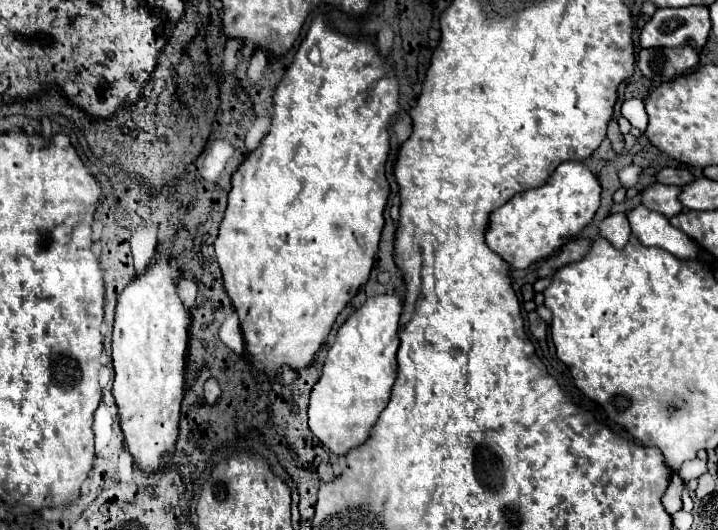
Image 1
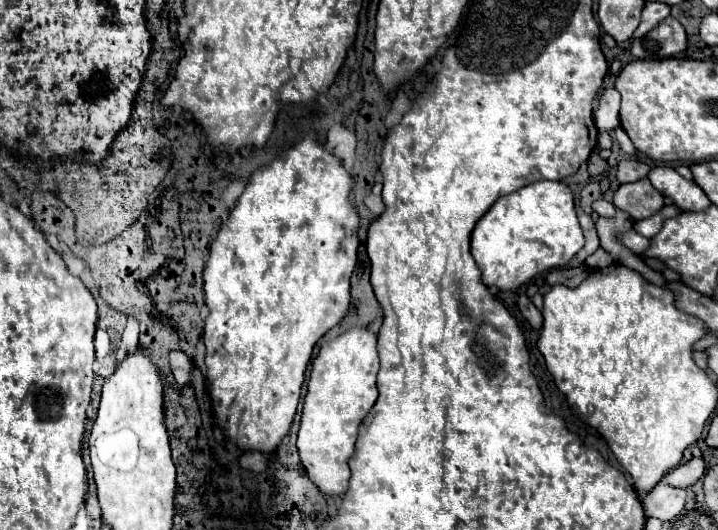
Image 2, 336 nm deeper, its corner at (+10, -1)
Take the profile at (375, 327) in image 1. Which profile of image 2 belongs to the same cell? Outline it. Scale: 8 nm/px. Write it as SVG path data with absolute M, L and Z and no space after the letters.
M351 329L331 343L323 345L319 351L319 357L313 361L311 367L311 377L307 385L307 395L305 395L305 405L303 405L303 415L301 415L301 427L299 427L299 437L297 437L297 449L301 457L301 465L305 467L307 477L319 487L323 495L343 495L349 485L349 465L347 459L355 451L355 441L357 441L357 429L369 409L377 401L377 387L375 387L375 377L379 371L379 357L377 357L377 337L367 329Z

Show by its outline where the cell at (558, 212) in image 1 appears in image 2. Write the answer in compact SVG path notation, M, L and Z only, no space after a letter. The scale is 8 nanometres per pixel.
M537 181L501 197L475 225L471 253L483 271L483 283L515 291L533 277L557 267L567 267L583 247L573 193L561 181Z

